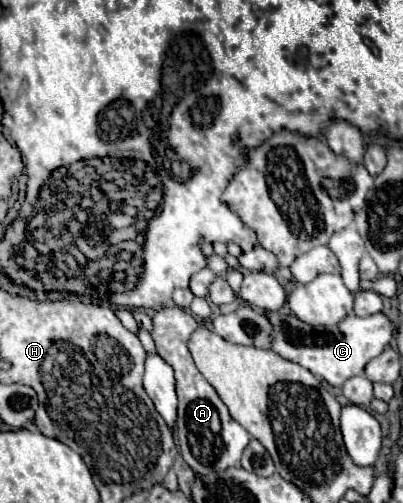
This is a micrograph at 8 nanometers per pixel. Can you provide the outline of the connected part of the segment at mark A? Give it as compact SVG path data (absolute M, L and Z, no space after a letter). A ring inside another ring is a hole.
M181 307L161 309L153 315L151 337L157 345L157 353L161 355L161 359L165 359L165 363L169 363L175 371L177 397L179 397L177 441L179 441L181 455L195 473L205 475L205 467L213 471L225 471L227 467L237 467L241 461L243 449L249 443L249 433L237 421L231 419L217 391L205 381L205 377L195 367L187 341L197 327L199 327L197 321Z

